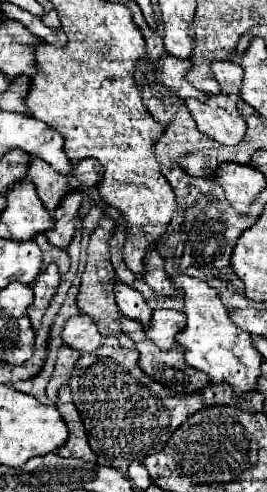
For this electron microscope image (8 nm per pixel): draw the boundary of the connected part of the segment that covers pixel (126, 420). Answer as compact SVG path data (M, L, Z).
M103 345L95 353L83 353L81 355L79 365L75 367L75 373L69 381L75 405L79 405L79 415L83 417L83 425L87 429L87 435L91 439L91 449L95 451L99 465L115 467L121 473L127 473L129 463L143 461L147 455L159 453L159 449L163 449L163 445L169 441L173 431L179 425L183 425L183 421L187 421L187 417L191 417L199 409L213 407L213 405L239 407L239 397L235 397L231 393L231 389L227 389L227 385L209 385L201 393L179 395L179 393L173 393L171 389L159 385L157 381L151 381L151 377L147 377L141 371L137 361L139 361L137 351L123 349L123 347L115 349L115 347Z

